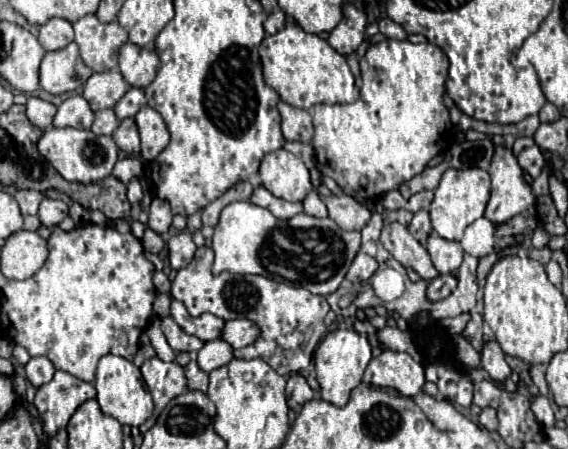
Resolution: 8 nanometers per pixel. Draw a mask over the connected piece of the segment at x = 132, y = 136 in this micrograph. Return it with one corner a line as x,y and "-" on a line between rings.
123,119
113,133
113,141
125,153
139,153
139,133
137,123
133,119

